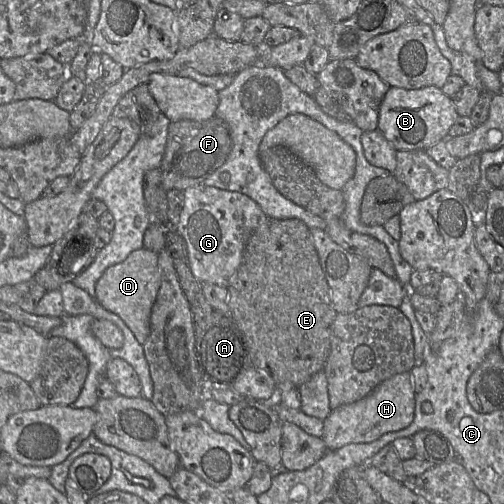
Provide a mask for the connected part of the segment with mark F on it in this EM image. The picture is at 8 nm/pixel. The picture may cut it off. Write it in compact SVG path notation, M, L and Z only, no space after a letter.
M214 116L205 121L180 120L170 122L165 153L161 163L162 186L169 190L184 191L204 184L220 168L232 150L232 139L227 123Z

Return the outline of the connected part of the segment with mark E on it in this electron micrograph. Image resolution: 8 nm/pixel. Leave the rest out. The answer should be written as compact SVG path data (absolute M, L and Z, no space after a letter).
M267 218L251 235L251 237L248 239L244 253L243 253L243 258L241 261L241 264L237 271L234 273L234 275L230 278L228 285L227 285L227 290L228 290L228 305L229 305L229 316L233 320L234 324L237 326L237 328L240 330L242 335L245 337L245 345L247 347L247 350L249 352L249 365L257 368L260 371L265 371L267 372L274 380L276 387L277 387L277 394L279 390L288 390L288 389L294 389L298 388L300 385L304 384L307 382L312 376L314 376L316 373L323 371L326 361L328 359L329 353L330 353L330 336L331 336L331 326L332 323L337 315L337 312L334 310L330 295L329 295L329 287L326 282L324 273L322 271L319 258L315 249L315 246L312 241L312 237L310 234L310 229L299 219L273 219L273 218Z

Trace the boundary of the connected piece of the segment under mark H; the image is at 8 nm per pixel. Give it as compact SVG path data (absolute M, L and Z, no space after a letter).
M403 372L383 381L367 397L343 405L324 420L322 438L328 450L336 450L351 443L370 443L386 433L408 427L415 413L416 393L410 372Z

